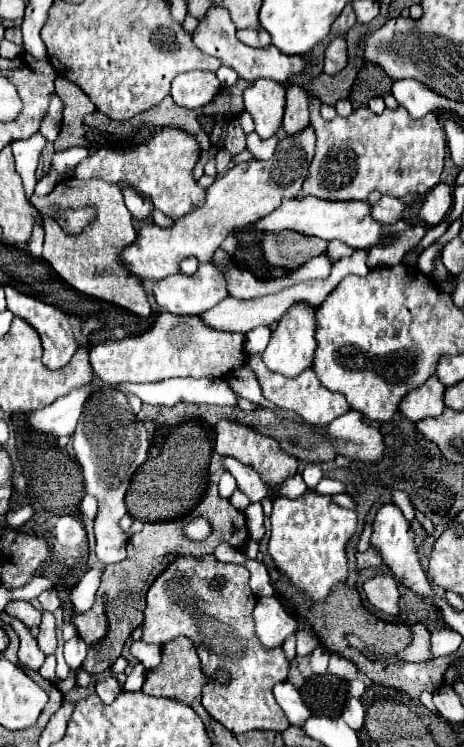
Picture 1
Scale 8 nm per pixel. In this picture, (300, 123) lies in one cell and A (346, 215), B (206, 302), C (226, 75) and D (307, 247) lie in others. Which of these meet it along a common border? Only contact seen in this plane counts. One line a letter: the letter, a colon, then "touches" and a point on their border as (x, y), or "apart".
A: apart
B: apart
C: apart
D: apart

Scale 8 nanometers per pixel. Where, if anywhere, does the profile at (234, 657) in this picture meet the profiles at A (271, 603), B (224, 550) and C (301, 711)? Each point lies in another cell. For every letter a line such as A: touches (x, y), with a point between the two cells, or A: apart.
A: touches (255, 634)
B: touches (227, 561)
C: touches (275, 686)

